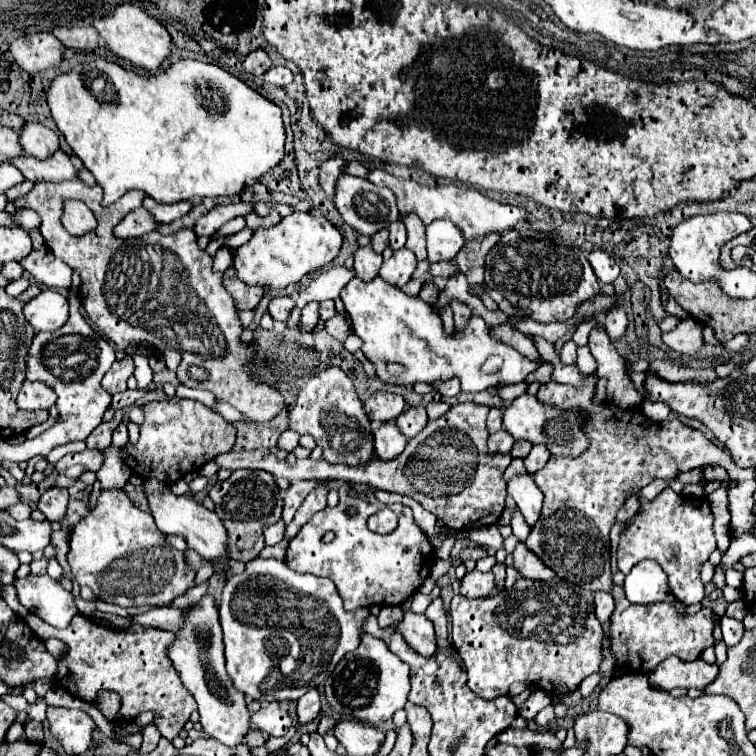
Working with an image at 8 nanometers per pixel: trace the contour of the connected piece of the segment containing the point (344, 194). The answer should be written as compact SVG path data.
M343 173L337 181L337 193L335 193L335 205L347 225L357 229L361 235L375 235L379 229L387 229L393 221L399 219L399 209L395 203L395 195L391 189L377 187L369 179L353 177Z

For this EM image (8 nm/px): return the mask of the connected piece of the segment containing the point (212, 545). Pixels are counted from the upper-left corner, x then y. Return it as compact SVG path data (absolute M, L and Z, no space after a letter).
M163 491L163 493L145 493L149 499L149 507L151 507L151 515L155 517L155 523L159 527L161 533L165 531L173 531L185 537L187 547L193 549L195 553L199 553L205 561L213 561L215 563L215 573L219 577L227 577L227 561L229 557L229 545L227 545L227 529L223 525L223 521L219 521L219 515L215 511L205 509L201 503L197 503L193 497L183 495L177 497L171 491Z

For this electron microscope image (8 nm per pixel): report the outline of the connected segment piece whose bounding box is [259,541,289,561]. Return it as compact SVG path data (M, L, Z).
M281 541L281 543L277 543L277 545L273 545L273 547L265 547L261 553L259 553L259 557L263 557L263 559L285 559L285 551L287 551L287 541Z

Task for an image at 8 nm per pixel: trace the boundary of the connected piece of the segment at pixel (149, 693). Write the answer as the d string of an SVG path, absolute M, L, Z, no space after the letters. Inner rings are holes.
M33 613L25 617L25 623L39 639L45 641L49 637L57 637L67 645L59 663L59 669L63 667L63 677L55 679L55 683L71 695L93 701L99 689L115 691L121 697L119 717L129 721L143 711L155 711L155 725L169 741L179 735L185 721L195 711L195 699L187 693L171 665L171 659L167 657L167 645L175 640L173 632L143 629L143 625L131 625L129 629L117 631L81 613L75 615L71 625L65 629L53 629Z

